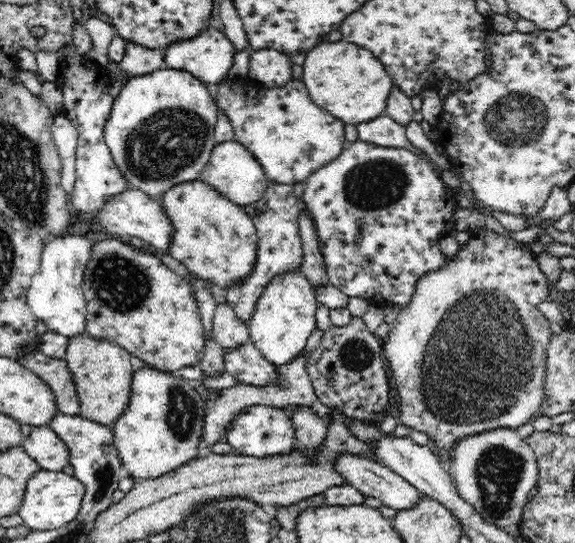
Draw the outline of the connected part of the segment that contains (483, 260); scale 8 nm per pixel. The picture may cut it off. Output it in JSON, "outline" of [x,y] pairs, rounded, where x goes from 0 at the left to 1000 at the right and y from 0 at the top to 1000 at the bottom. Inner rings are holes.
{"outline":[[[828,420],[816,429],[816,440],[802,451],[797,466],[777,477],[777,483],[765,497],[755,497],[737,506],[723,527],[723,540],[713,556],[701,565],[690,580],[682,606],[675,611],[675,628],[664,630],[664,654],[675,661],[677,687],[682,687],[682,707],[690,731],[696,733],[696,772],[703,783],[737,794],[755,808],[758,831],[765,838],[765,851],[777,856],[783,843],[788,843],[788,823],[803,807],[816,801],[837,799],[840,794],[864,792],[866,788],[899,790],[904,783],[918,779],[925,764],[939,759],[939,746],[944,738],[944,707],[950,683],[950,639],[957,632],[957,597],[939,571],[936,558],[953,556],[969,543],[953,519],[953,510],[939,497],[939,488],[932,483],[932,471],[915,460],[913,448],[897,446],[877,431],[870,431],[866,422]]]}

